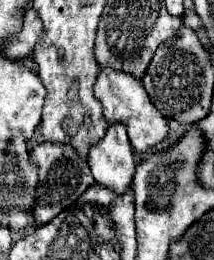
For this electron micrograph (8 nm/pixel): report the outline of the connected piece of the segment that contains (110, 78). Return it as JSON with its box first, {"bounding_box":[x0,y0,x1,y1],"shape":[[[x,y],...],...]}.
{"bounding_box":[93,67,169,153],"shape":[[[101,67],[97,73],[93,91],[95,91],[95,97],[103,103],[103,115],[107,123],[117,123],[117,121],[125,123],[127,135],[135,153],[145,153],[149,147],[157,145],[167,137],[169,133],[167,119],[155,109],[155,105],[151,105],[151,99],[147,97],[147,91],[143,89],[141,79],[131,77],[129,73],[123,73],[123,71],[115,71],[113,67]]]}

